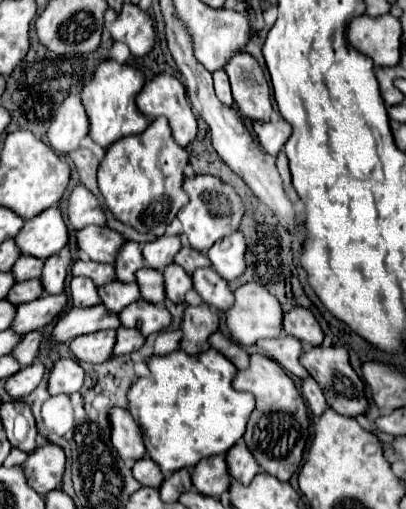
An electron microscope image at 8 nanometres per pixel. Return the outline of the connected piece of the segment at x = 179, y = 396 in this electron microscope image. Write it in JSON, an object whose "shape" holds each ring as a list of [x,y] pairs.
{"shape":[[[176,349],[168,355],[150,357],[146,365],[150,369],[150,375],[140,377],[130,387],[128,401],[130,413],[142,429],[146,451],[150,459],[154,459],[160,465],[164,477],[170,477],[174,471],[182,467],[194,467],[204,457],[226,453],[244,435],[246,421],[254,411],[254,395],[240,393],[230,385],[236,367],[220,351],[208,349],[198,355],[188,355],[182,349]]]}

